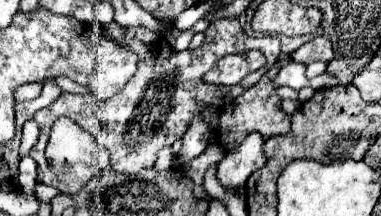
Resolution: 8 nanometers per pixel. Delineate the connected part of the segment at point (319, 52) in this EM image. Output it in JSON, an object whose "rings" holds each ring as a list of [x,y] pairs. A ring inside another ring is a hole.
{"rings":[[[315,36],[311,42],[297,48],[297,52],[293,52],[291,58],[293,58],[293,62],[301,62],[301,64],[311,64],[317,60],[329,64],[333,60],[331,40],[327,36]]]}

